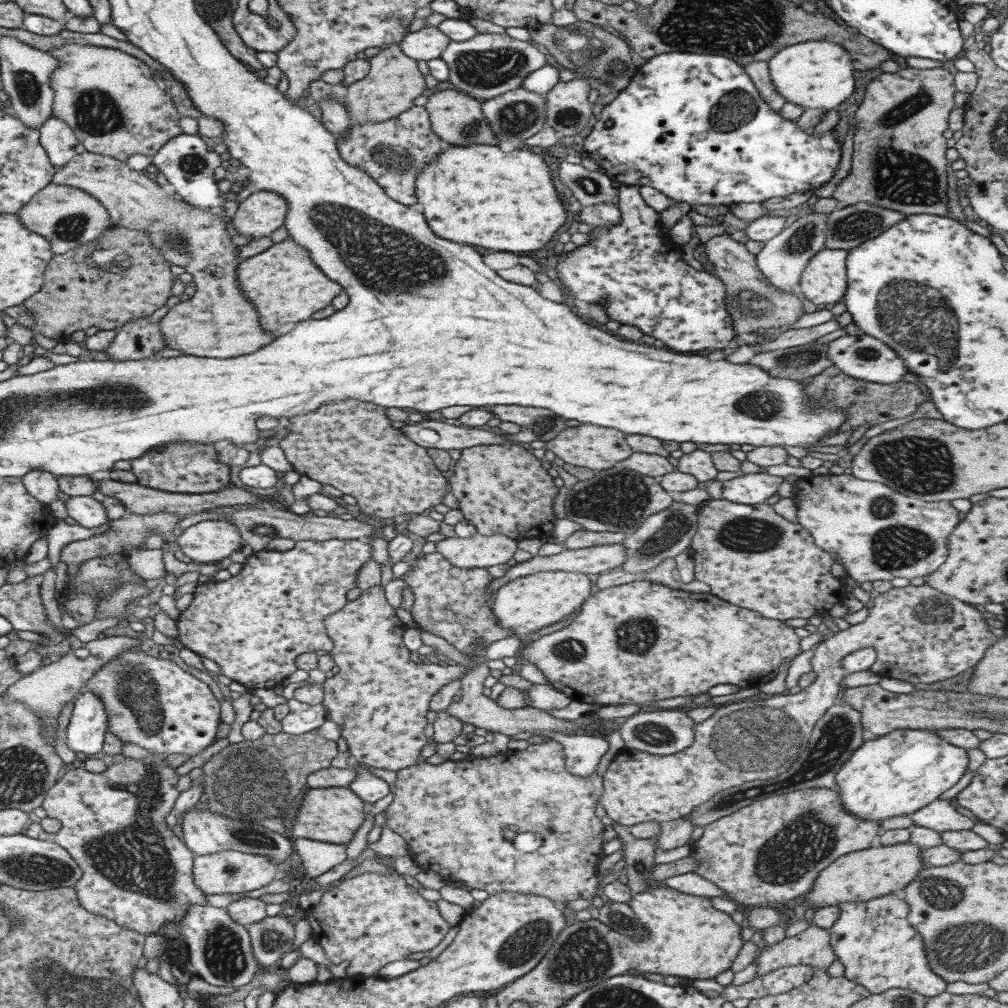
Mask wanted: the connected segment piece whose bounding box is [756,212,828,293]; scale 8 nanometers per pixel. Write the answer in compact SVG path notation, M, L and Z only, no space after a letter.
M800 213L798 219L782 230L778 236L767 240L764 248L757 254L758 269L774 287L780 291L794 291L798 288L804 268L817 252L826 249L826 228L828 228L828 213Z

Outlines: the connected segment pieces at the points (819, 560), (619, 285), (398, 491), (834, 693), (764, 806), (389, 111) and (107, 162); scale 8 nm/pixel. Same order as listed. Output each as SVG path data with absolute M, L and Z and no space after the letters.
M709 499L701 505L698 514L698 528L696 534L692 536L690 542L689 553L695 562L695 579L701 580L710 586L711 593L722 600L728 601L730 604L740 608L746 608L750 611L755 611L761 614L763 618L771 620L792 620L796 618L810 619L815 615L820 615L824 612L829 612L840 599L844 598L847 590L845 579L834 577L830 573L830 568L835 560L832 554L824 551L824 549L816 546L813 536L800 523L794 523L782 517L774 511L772 505L764 502L760 504L738 504L726 499Z
M622 183L620 186L618 208L622 212L622 222L620 222L620 224L610 226L610 228L606 228L606 226L595 226L595 229L588 234L590 241L587 245L577 246L577 248L568 253L565 258L558 256L558 262L553 264L556 269L554 272L556 281L567 290L570 290L569 294L574 296L574 298L578 298L578 300L584 300L584 302L589 303L602 301L602 305L606 307L606 312L608 312L608 316L610 316L612 320L620 320L620 322L624 322L624 324L638 326L644 334L650 334L650 336L654 336L654 338L660 338L668 348L672 348L672 350L676 350L676 352L696 352L696 350L704 350L704 348L722 350L728 346L737 335L734 332L734 326L732 326L734 320L732 320L732 316L730 316L728 310L726 310L726 286L724 286L722 280L717 279L715 275L707 272L694 270L692 266L689 266L683 261L681 257L682 247L680 245L673 245L670 236L664 234L664 230L660 228L661 222L659 220L659 214L645 204L645 201L640 195L640 186Z
M360 400L328 402L316 408L314 412L293 416L284 424L288 434L280 440L278 446L285 453L293 469L300 475L306 475L323 485L330 484L343 494L354 496L364 515L394 518L411 512L420 514L442 503L444 495L448 492L447 478L434 464L428 450L412 442L400 429L392 427L392 421L386 416L386 408L378 404L372 402L368 404Z
M927 583L921 586L892 587L874 599L864 622L850 626L832 638L815 642L812 667L817 680L811 686L802 689L799 694L782 693L757 702L739 700L722 705L710 718L694 724L694 743L681 752L661 756L635 749L622 749L603 774L604 792L600 795L600 803L612 820L630 827L651 820L662 822L682 818L718 792L750 781L774 778L789 770L809 745L812 731L820 717L828 708L839 703L843 691L842 679L846 676L842 659L848 654L860 648L874 648L877 653L877 660L871 669L874 673L881 676L898 674L913 682L930 685L974 668L984 659L989 647L998 643L999 639L985 617L986 614L978 612L972 605L948 596Z
M805 788L795 790L794 792L787 792L786 794L771 797L767 796L764 800L757 800L750 804L750 806L744 806L744 808L736 810L736 812L733 812L731 815L722 816L722 818L718 818L718 820L704 827L702 836L696 840L693 847L691 847L691 852L694 853L694 859L698 861L698 870L696 870L695 873L711 880L720 887L720 889L724 889L727 893L726 897L734 899L738 905L746 908L768 907L773 905L780 907L782 903L788 902L788 900L810 893L819 872L822 872L826 866L830 866L834 860L838 860L841 856L868 848L877 843L879 833L881 832L880 823L881 821L876 820L858 819L856 815L852 815L850 811L846 811L846 809L842 807L842 799L840 799L840 793L836 791L836 788Z
M397 44L381 48L369 61L371 68L366 78L350 84L346 94L347 114L358 123L393 119L412 108L415 105L414 100L427 88L424 74L418 68L418 61L406 56Z
M88 151L74 156L68 165L58 167L50 183L70 185L79 188L79 191L88 192L88 195L94 196L106 208L111 225L126 230L148 232L152 244L162 252L168 263L180 266L186 273L192 274L192 281L196 282L195 295L169 308L167 314L160 320L160 331L164 333L166 347L180 350L186 355L225 359L252 354L276 338L274 331L264 329L260 325L258 309L240 289L237 269L243 260L240 257L239 246L232 242L226 223L220 216L214 216L205 209L194 208L185 203L170 187L158 185L156 180L148 178L142 171L131 170L125 162Z

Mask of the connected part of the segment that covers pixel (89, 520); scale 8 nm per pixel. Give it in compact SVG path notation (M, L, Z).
M98 495L66 497L66 509L70 518L84 528L98 528L110 523L106 507Z

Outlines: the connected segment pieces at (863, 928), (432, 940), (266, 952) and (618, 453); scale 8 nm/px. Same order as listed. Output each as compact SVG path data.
M897 892L862 902L842 902L837 906L840 908L840 916L832 928L829 928L830 945L838 962L844 965L844 976L848 980L866 987L871 994L882 994L892 988L902 988L932 997L946 990L948 986L946 980L936 975L928 965L928 955L924 949L922 935L908 923L910 905L897 896Z
M395 870L387 874L363 873L350 879L337 882L325 890L319 904L309 908L306 918L311 926L311 938L314 939L326 954L332 964L348 962L346 976L375 976L386 964L408 958L414 952L428 952L436 948L451 928L448 922L438 912L435 902L421 898L417 890L410 887L402 874Z
M283 914L266 916L248 927L254 958L264 967L274 966L291 952L294 940L293 919Z
M592 424L566 427L556 438L549 440L545 448L554 452L558 458L562 458L568 464L584 466L593 471L616 467L621 460L626 460L633 453L622 432L616 432L614 428L596 428Z

